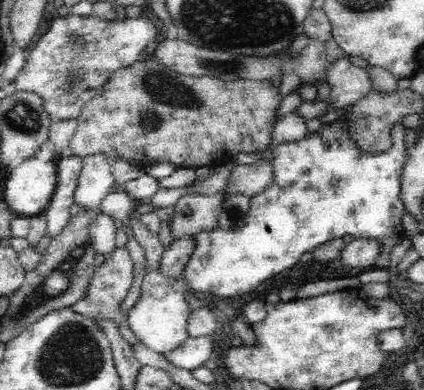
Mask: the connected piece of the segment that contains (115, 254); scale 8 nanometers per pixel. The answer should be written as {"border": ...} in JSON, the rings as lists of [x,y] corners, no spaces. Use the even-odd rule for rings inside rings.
{"border":[[[127,247],[115,249],[106,255],[105,260],[100,266],[96,267],[92,278],[89,280],[89,286],[84,298],[78,300],[76,304],[70,305],[70,309],[77,310],[78,313],[84,317],[96,319],[111,320],[118,327],[120,334],[130,344],[141,343],[134,336],[133,329],[128,325],[129,313],[123,312],[121,305],[123,304],[124,297],[130,286],[132,286],[132,279],[134,274],[134,262],[130,257],[130,252]]]}

